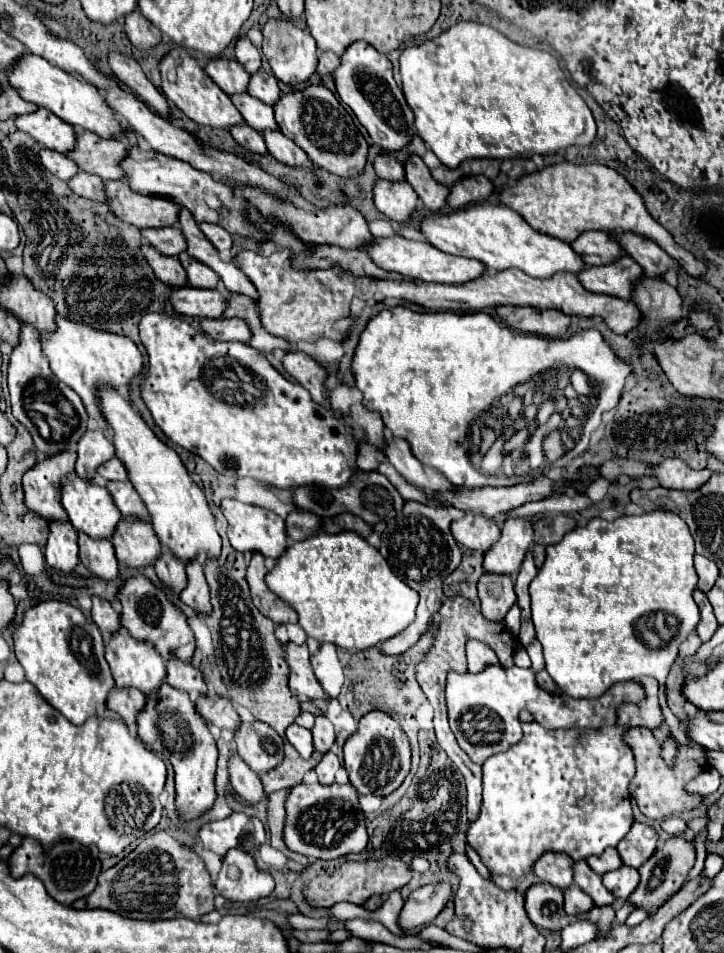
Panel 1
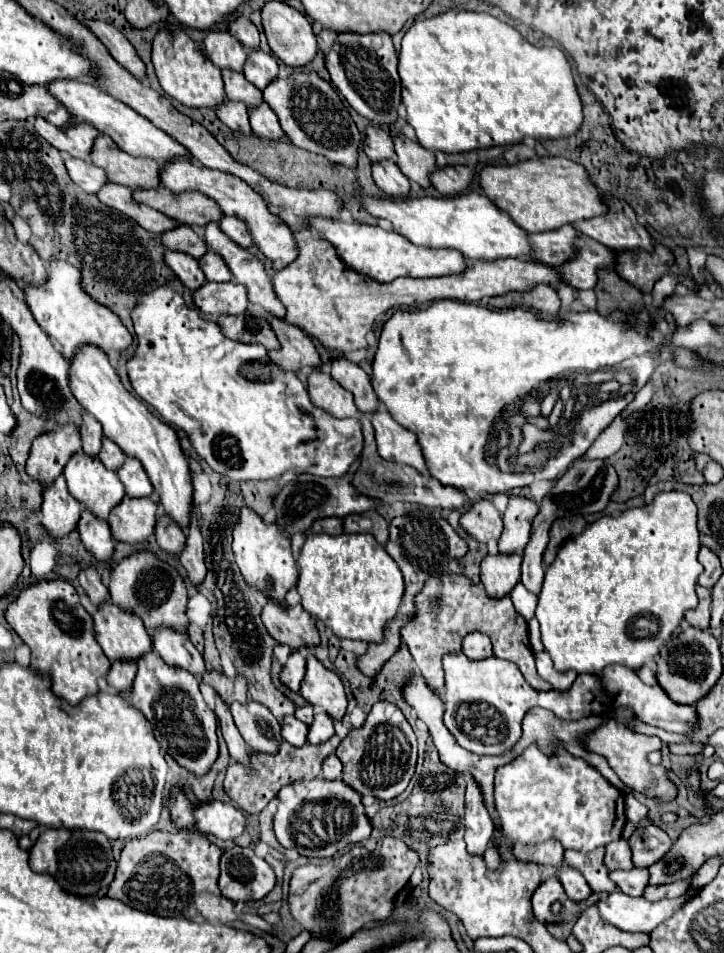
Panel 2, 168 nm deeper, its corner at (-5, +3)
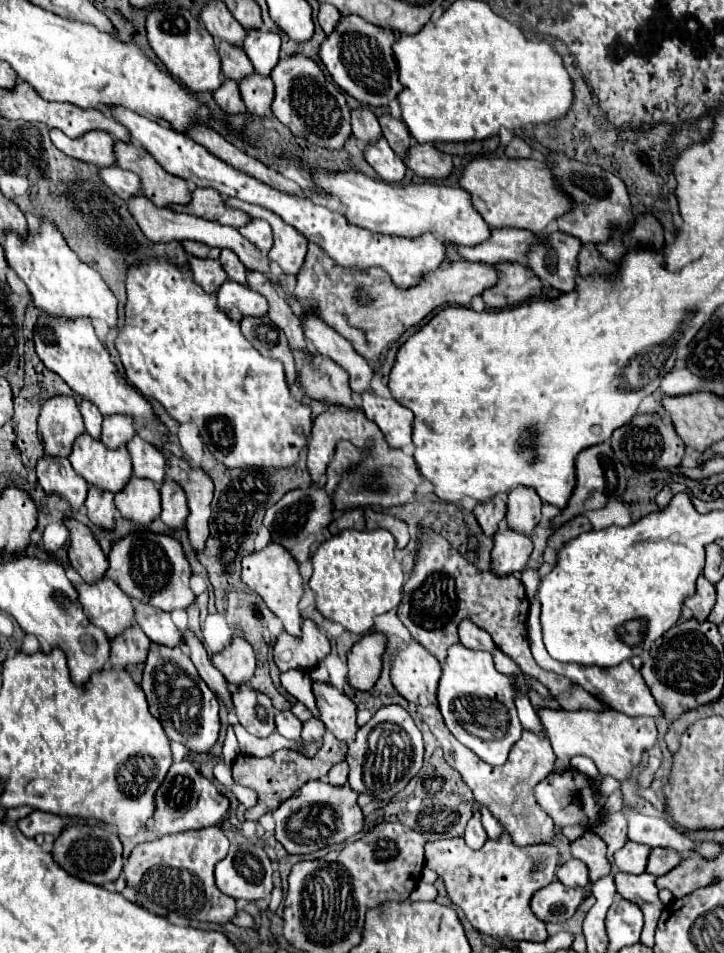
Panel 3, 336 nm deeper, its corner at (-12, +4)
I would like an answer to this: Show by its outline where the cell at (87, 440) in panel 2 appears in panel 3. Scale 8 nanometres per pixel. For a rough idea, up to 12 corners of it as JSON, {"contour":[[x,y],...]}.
{"contour":[[81,401],[83,421],[91,437],[101,437],[99,413],[91,401]]}

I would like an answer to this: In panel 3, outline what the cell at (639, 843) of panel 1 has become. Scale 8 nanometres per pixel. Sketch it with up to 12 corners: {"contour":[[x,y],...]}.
{"contour":[[655,847],[647,873],[661,877],[675,869],[683,855]]}

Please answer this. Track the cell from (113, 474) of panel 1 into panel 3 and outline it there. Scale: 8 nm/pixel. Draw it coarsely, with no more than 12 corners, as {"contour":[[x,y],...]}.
{"contour":[[105,417],[101,441],[109,449],[135,435],[131,417]]}

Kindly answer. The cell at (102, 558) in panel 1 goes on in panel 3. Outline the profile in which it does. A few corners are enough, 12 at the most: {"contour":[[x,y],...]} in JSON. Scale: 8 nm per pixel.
{"contour":[[89,487],[87,515],[95,525],[113,527],[111,493]]}

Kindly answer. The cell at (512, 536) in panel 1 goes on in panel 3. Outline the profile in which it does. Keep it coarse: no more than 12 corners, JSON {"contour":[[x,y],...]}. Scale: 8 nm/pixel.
{"contour":[[511,489],[509,529],[529,535],[541,519],[535,489]]}

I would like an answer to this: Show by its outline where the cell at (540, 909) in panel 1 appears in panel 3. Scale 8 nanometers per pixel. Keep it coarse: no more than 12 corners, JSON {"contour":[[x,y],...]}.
{"contour":[[553,881],[531,897],[545,923],[573,917],[583,889]]}

